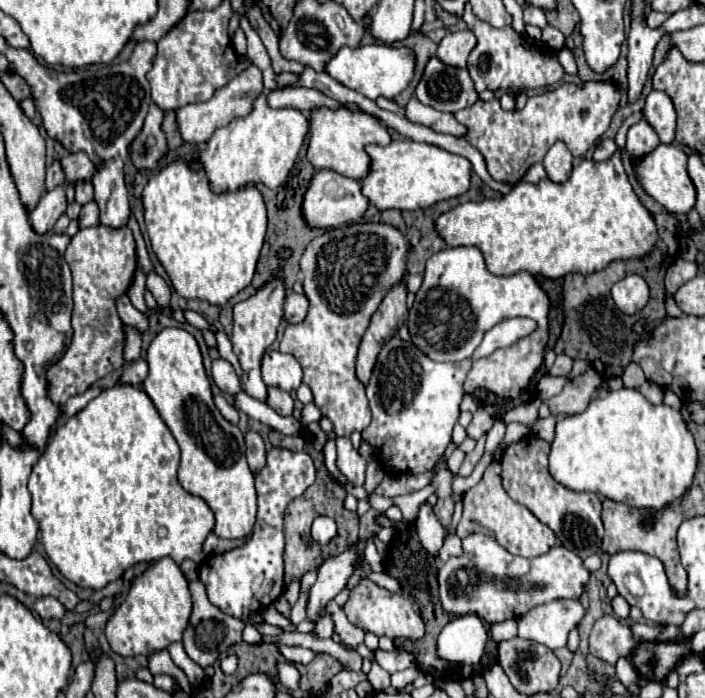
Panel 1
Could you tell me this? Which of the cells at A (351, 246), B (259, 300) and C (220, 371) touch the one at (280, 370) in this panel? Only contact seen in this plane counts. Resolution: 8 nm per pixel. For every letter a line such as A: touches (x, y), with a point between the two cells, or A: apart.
A: touches (296, 361)
B: touches (260, 368)
C: apart

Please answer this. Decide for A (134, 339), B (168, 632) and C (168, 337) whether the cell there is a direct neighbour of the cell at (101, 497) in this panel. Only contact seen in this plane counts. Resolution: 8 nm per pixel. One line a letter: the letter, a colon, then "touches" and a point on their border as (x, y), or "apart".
A: apart
B: touches (166, 556)
C: touches (179, 458)

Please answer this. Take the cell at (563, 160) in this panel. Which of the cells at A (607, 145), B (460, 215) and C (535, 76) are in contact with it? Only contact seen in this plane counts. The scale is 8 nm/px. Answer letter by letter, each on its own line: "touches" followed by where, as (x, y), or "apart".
A: apart
B: touches (563, 181)
C: apart

